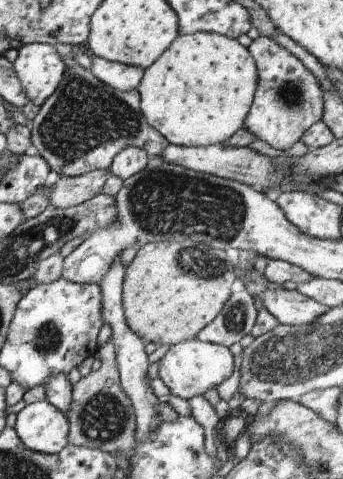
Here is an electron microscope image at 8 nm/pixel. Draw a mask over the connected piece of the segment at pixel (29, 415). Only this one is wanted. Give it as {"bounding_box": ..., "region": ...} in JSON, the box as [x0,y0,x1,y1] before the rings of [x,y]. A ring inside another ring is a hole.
{"bounding_box":[16,400,69,453],"region":[[[48,400],[27,405],[17,413],[16,433],[32,451],[60,453],[69,444],[69,421],[58,407]]]}

